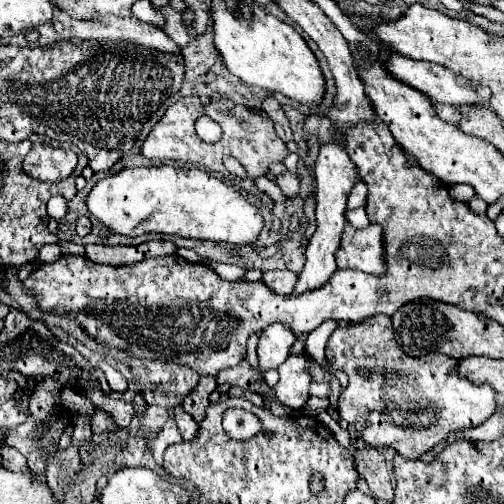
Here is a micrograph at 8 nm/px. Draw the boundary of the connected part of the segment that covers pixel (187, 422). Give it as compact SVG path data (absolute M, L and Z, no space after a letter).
M176 406L176 408L172 410L172 414L174 414L174 420L176 420L176 424L178 424L178 430L180 430L182 438L184 438L184 440L192 440L192 438L196 436L196 432L198 432L198 424L192 420L192 416L186 414L182 406Z

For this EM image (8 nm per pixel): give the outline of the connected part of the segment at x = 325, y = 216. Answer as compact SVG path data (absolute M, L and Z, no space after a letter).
M338 142L334 144L324 144L318 152L318 160L314 164L314 180L316 180L316 232L310 238L308 250L306 250L306 264L304 270L298 276L294 294L302 294L302 292L310 292L316 290L320 286L324 286L332 274L338 270L336 266L336 258L334 252L340 246L340 234L344 230L344 214L346 214L346 200L348 194L352 190L352 186L360 180L356 166L352 164L352 160L348 160L348 154L344 150L344 146Z

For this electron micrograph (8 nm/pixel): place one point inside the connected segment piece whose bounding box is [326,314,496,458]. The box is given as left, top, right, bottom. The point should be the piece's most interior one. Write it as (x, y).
(411, 403)

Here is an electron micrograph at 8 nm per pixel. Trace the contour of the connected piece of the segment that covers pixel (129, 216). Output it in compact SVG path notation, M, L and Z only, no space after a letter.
M138 166L124 168L114 176L102 178L88 194L88 210L104 222L114 234L140 236L146 232L174 234L182 238L228 242L234 246L254 244L264 218L236 186L212 176L200 168L184 166Z

